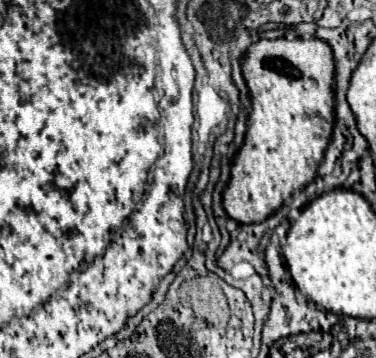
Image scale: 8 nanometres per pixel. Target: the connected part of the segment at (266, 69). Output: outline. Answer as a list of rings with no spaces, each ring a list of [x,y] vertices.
[[[260,40],[252,44],[242,60],[242,74],[250,88],[252,112],[244,144],[230,170],[230,184],[224,192],[224,210],[240,224],[266,220],[284,200],[310,184],[324,158],[334,130],[334,56],[324,40]]]

